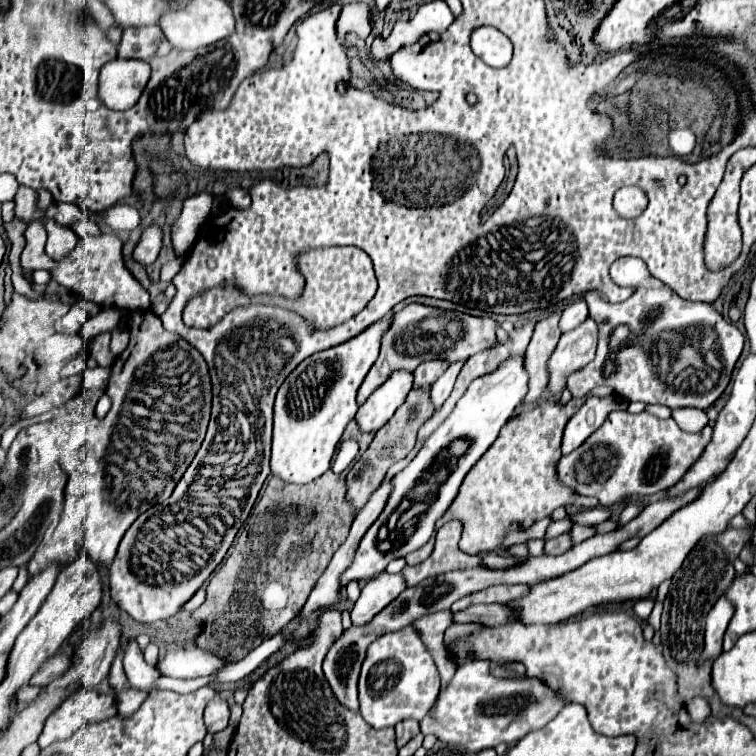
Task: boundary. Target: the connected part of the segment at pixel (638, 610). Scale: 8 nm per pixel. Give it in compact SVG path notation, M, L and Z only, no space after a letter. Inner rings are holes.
M653 598L637 600L635 606L633 606L633 614L635 614L639 620L647 620L647 616L651 614L651 610L653 610Z

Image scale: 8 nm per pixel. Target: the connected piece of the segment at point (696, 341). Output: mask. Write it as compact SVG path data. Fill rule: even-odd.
M625 256L625 260L627 270L641 270L639 274L643 274L643 284L637 284L635 294L621 304L611 304L597 292L585 294L589 316L599 326L599 348L595 360L587 364L587 368L573 372L571 380L567 380L569 392L573 398L583 398L597 386L609 386L615 394L631 402L639 400L669 408L693 406L707 410L731 380L731 372L743 350L743 334L735 324L727 322L713 304L691 302L681 298L677 292L671 292L667 284L649 274L641 258ZM717 340L723 364L719 378L717 356L715 360L705 358L705 350L713 350Z

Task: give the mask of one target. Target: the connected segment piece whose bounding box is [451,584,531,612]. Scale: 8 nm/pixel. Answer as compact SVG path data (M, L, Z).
M517 584L517 586L489 586L477 594L469 594L461 600L453 603L451 610L453 612L459 612L459 610L465 610L473 604L491 604L491 602L511 602L515 598L521 598L529 592L529 584Z

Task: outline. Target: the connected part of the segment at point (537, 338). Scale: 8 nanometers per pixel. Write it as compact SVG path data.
M559 312L551 314L549 318L541 320L535 324L535 332L533 338L527 346L525 352L525 372L529 374L529 390L523 398L523 404L537 404L537 400L541 398L545 386L547 386L547 360L551 356L551 352L555 350L555 344L559 342L561 330L559 330Z

